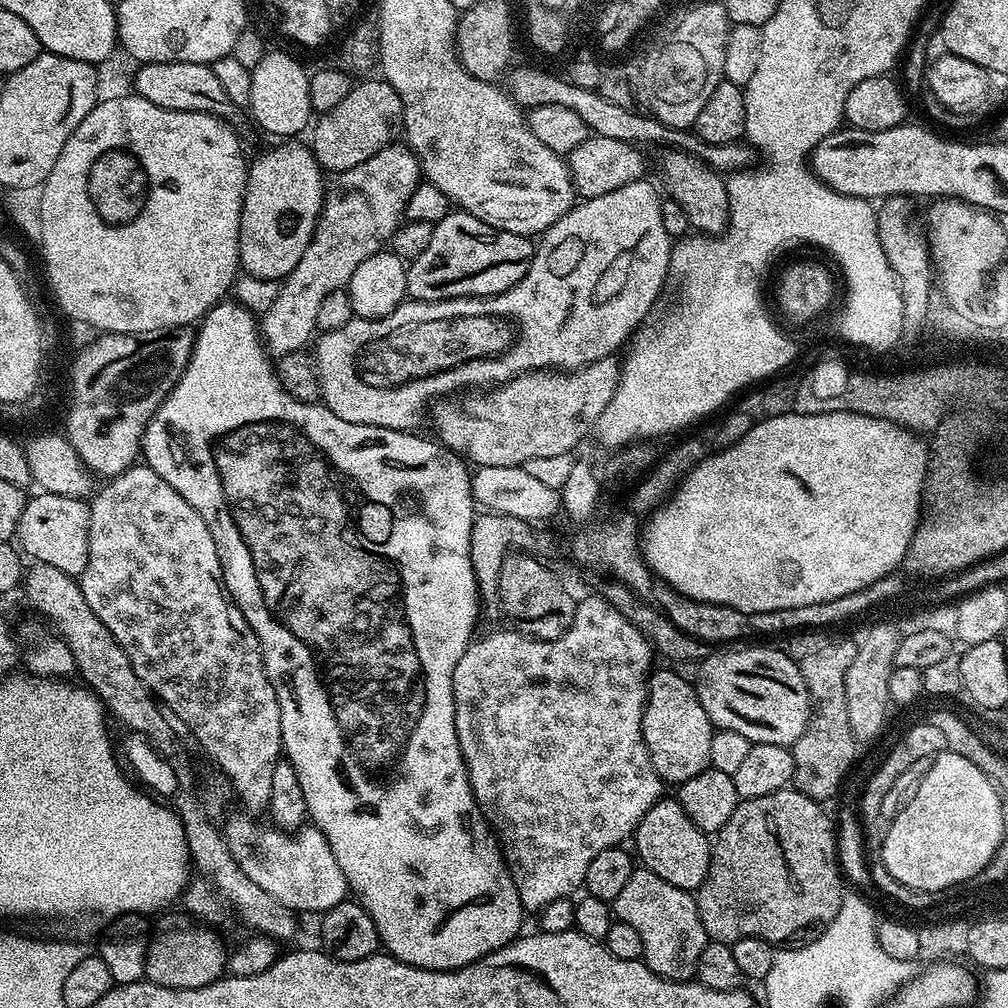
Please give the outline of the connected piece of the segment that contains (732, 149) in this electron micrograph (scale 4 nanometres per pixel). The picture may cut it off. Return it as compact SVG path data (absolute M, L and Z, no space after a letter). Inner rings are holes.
M528 64L522 65L513 74L510 95L524 110L537 108L538 106L550 106L551 104L566 106L570 110L574 110L586 122L589 130L602 138L618 138L618 142L626 142L637 146L654 143L664 144L660 146L667 146L672 150L693 152L699 160L706 161L708 165L721 174L731 174L749 167L748 152L750 153L750 148L747 143L706 144L691 131L666 126L651 114L643 116L635 107L623 108L622 106L612 105L597 89L582 89L581 86L572 84L563 75L562 77L555 76L552 72L543 72L540 68L531 68Z

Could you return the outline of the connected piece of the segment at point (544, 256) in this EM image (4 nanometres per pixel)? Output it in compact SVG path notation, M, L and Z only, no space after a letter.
M648 178L635 180L618 190L610 190L610 194L581 199L562 218L558 218L555 228L548 229L546 235L539 241L538 251L535 258L532 259L532 267L526 270L523 281L510 286L508 292L487 298L461 298L459 300L431 301L408 298L405 299L404 303L399 304L393 312L382 318L377 320L354 318L338 330L323 333L315 341L317 344L314 363L316 373L320 376L320 400L324 407L334 414L338 414L338 418L342 418L342 422L354 422L366 426L392 428L396 432L407 432L419 429L420 419L423 416L425 419L426 409L430 402L437 398L447 398L453 394L463 393L465 390L487 390L493 387L494 382L512 380L524 372L538 372L544 369L556 370L561 366L585 368L586 365L593 364L599 357L612 356L614 352L612 348L618 347L620 340L627 338L628 332L630 336L637 331L638 326L645 323L644 308L650 307L652 300L659 298L660 284L667 282L668 268L670 272L670 263L674 258L670 251L674 244L673 237L666 234L666 226L660 220L662 196L658 188L658 193L656 193L656 188L650 180Z

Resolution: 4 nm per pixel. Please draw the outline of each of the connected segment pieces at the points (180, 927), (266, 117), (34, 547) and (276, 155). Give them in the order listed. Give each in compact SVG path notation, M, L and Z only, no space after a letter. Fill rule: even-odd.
M161 915L161 920L151 929L144 971L151 984L178 990L194 990L221 979L225 971L223 942L210 929L196 928L195 922L192 921L195 919L191 915L183 915Z
M265 51L262 62L252 69L250 84L250 102L247 107L264 132L280 138L296 138L304 127L309 127L313 119L312 102L310 100L310 72L304 69L288 52ZM308 119L309 124L308 124ZM308 124L308 125L307 125Z
M40 492L36 497L29 499L22 512L20 530L18 533L19 547L32 555L33 561L58 566L67 576L79 578L86 570L86 558L90 554L90 504L87 499L66 498L62 494Z
M284 142L281 148L251 161L248 192L240 219L240 266L247 275L262 280L283 281L306 254L326 195L325 173L312 153L300 142Z

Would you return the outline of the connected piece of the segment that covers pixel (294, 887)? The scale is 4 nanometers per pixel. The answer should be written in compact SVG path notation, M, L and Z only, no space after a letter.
M275 826L269 829L253 842L252 848L237 847L234 852L237 862L252 882L294 914L323 914L345 900L350 892L348 883L332 857L324 835L316 827L305 826L295 834L281 832Z

